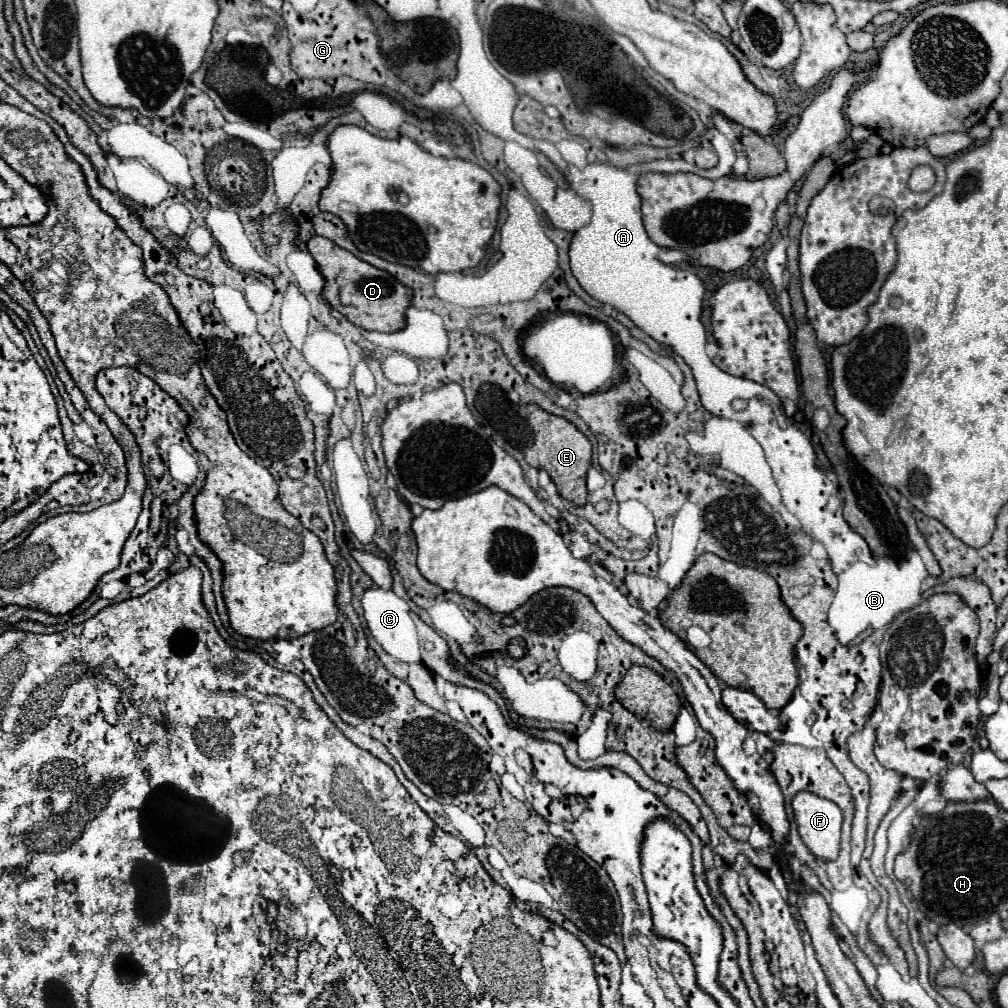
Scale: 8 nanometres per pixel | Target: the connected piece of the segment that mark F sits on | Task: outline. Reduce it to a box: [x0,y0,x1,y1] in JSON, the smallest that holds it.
[792,792,840,860]

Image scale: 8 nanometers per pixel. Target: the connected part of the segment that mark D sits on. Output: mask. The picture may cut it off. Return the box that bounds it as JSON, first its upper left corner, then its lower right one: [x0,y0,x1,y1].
[308,236,412,332]

